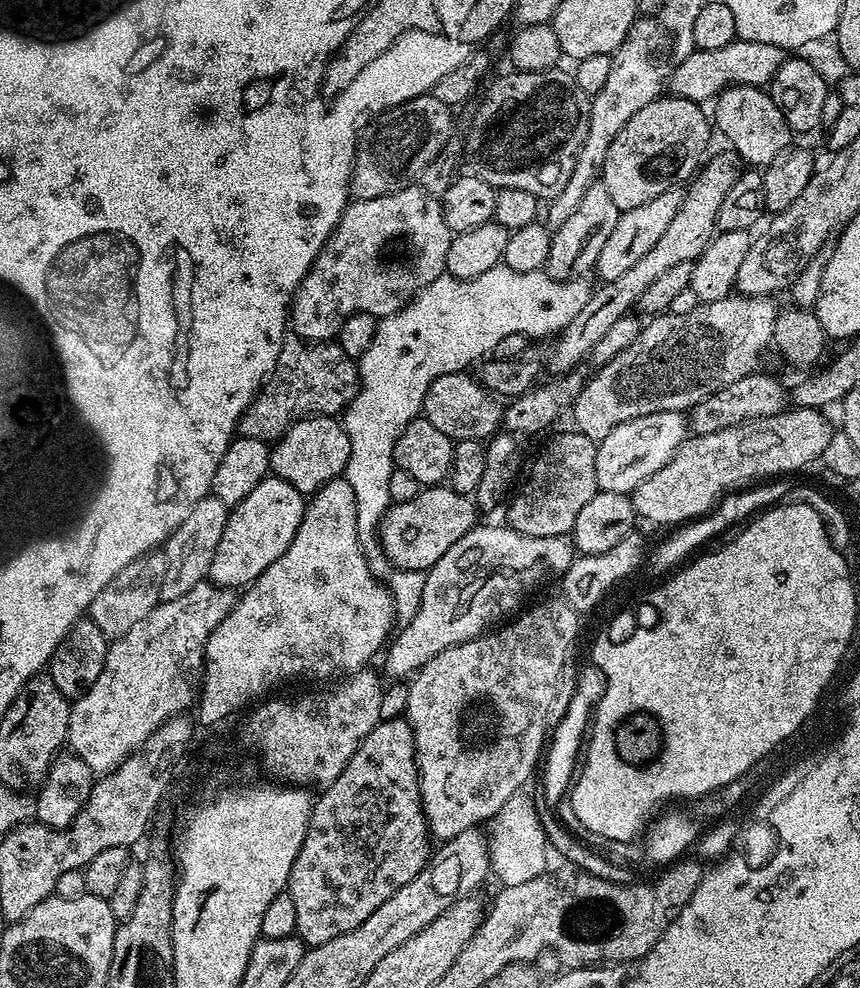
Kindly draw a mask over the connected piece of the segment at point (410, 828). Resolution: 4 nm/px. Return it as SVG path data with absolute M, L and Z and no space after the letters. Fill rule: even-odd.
M381 719L376 728L366 734L362 746L354 750L354 758L346 762L346 770L321 791L324 793L320 797L315 797L306 838L302 850L298 850L298 858L294 858L286 889L290 898L294 898L294 910L298 914L296 936L305 945L330 942L330 938L362 926L390 894L406 886L428 862L430 833L420 805L416 747L412 742L412 728L405 719L399 719Z

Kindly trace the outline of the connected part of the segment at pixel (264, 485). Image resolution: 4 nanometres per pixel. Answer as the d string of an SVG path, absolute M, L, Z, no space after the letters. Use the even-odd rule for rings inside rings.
M271 474L258 482L258 486L254 486L254 490L250 490L250 494L229 511L226 530L222 530L218 550L214 550L214 562L210 562L207 579L233 590L243 590L254 583L262 570L266 570L270 562L278 562L290 542L294 542L305 507L305 493L294 490L290 482L282 482L282 478Z

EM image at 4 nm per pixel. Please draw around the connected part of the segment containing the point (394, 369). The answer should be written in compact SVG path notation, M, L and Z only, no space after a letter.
M501 262L496 267L486 270L486 274L478 274L478 278L459 280L447 274L439 276L434 282L430 282L430 286L417 292L415 300L411 300L404 308L379 321L373 341L358 359L356 397L342 413L342 423L350 438L350 458L344 467L343 479L348 480L354 490L358 546L366 558L366 566L370 566L377 580L392 596L392 611L397 621L410 622L414 614L418 614L425 577L423 572L404 572L401 568L394 567L386 554L384 544L380 541L380 524L392 504L390 474L396 467L394 446L398 438L402 438L408 423L423 413L426 392L430 390L430 384L436 378L442 378L442 374L454 374L471 369L471 364L476 359L479 361L487 357L492 348L498 346L498 341L506 338L506 334L522 334L529 338L555 337L570 322L574 322L582 306L586 306L586 302L591 298L594 288L593 285L588 285L588 282L584 278L555 280L544 270L538 272L510 270Z

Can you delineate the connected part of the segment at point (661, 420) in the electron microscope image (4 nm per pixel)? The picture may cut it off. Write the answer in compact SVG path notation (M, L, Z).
M659 412L622 422L596 445L594 470L598 474L597 489L614 494L630 494L650 474L658 474L690 435L690 424L684 412Z

